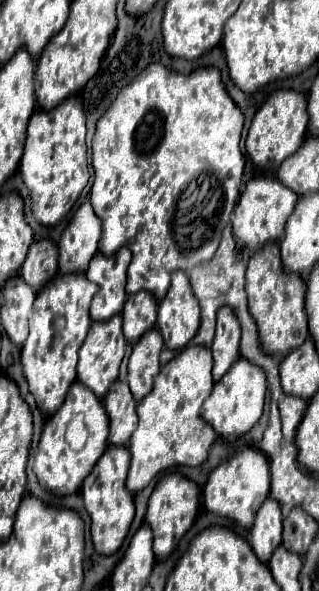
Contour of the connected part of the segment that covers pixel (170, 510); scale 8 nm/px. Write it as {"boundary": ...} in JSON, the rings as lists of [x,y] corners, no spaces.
{"boundary":[[[169,473],[157,483],[149,499],[147,517],[145,517],[145,523],[151,527],[153,537],[155,537],[153,551],[155,551],[157,561],[165,561],[171,555],[171,551],[177,547],[181,537],[191,529],[197,509],[199,509],[199,499],[201,499],[201,489],[191,479],[179,473]]]}

